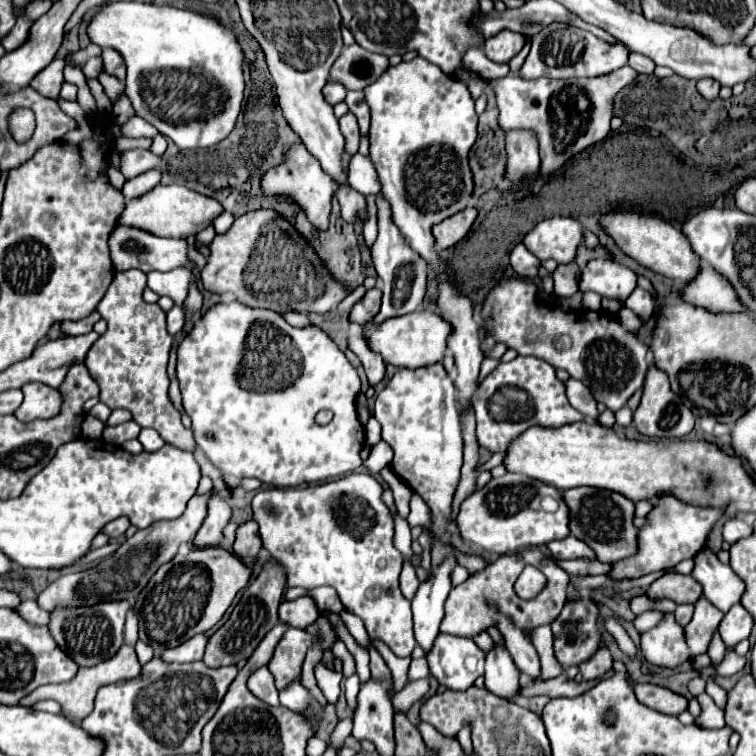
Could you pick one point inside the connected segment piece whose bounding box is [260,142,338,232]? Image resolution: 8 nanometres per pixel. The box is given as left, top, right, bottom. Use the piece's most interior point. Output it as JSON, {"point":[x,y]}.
{"point":[299,177]}

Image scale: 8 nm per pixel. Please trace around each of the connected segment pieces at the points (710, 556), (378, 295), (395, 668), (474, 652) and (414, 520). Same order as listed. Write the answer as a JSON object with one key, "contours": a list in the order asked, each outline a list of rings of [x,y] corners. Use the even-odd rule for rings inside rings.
{"contours":[[[[700,550],[694,556],[694,562],[696,566],[692,578],[704,586],[704,598],[708,602],[712,602],[722,612],[728,612],[734,604],[740,602],[746,586],[730,566],[724,566],[716,558],[712,550]]],[[[370,288],[364,298],[360,302],[354,304],[352,312],[350,312],[350,320],[356,324],[368,324],[380,310],[380,300],[382,300],[382,292],[380,288]]],[[[374,638],[372,642],[374,642],[374,648],[378,648],[378,650],[382,652],[382,658],[386,660],[386,664],[388,664],[388,668],[390,668],[390,672],[392,672],[392,678],[394,678],[394,684],[396,684],[396,686],[394,686],[396,692],[402,690],[404,684],[406,684],[406,670],[408,670],[408,666],[410,666],[410,658],[398,658],[398,656],[392,654],[392,650],[390,650],[382,640],[378,640],[378,638]]],[[[438,634],[432,650],[426,654],[430,676],[450,690],[466,690],[478,676],[484,674],[484,652],[472,638]],[[466,658],[476,658],[474,672],[466,668]]],[[[414,494],[410,500],[408,522],[410,522],[410,526],[422,526],[424,530],[430,526],[430,508],[426,508],[426,504],[422,502],[422,498],[418,494]]]]}

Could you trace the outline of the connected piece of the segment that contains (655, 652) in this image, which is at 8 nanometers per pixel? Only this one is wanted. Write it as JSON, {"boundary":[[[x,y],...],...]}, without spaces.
{"boundary":[[[672,612],[664,614],[652,630],[642,634],[640,654],[648,664],[658,668],[676,668],[690,660],[684,626],[674,620]]]}

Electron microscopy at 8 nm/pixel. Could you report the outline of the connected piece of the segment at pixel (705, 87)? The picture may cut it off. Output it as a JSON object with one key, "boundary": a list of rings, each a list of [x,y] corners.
{"boundary":[[[702,78],[698,80],[698,92],[702,96],[706,96],[706,100],[714,100],[718,96],[718,90],[720,90],[720,84],[710,80],[710,78]]]}

